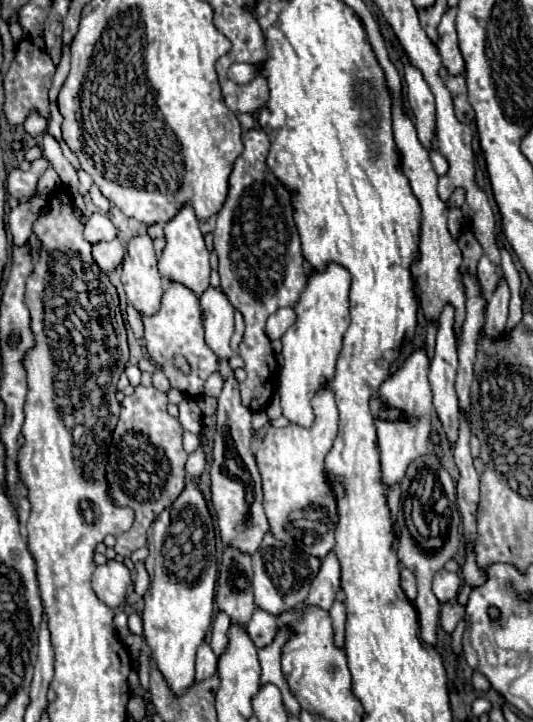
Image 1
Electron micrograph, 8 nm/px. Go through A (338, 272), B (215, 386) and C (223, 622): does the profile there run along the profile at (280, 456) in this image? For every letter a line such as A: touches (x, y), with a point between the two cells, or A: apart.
A: touches (312, 410)
B: apart
C: apart

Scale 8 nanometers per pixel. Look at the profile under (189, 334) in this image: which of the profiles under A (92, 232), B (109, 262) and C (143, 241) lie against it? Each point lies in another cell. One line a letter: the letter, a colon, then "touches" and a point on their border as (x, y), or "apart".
A: apart
B: apart
C: touches (160, 304)

